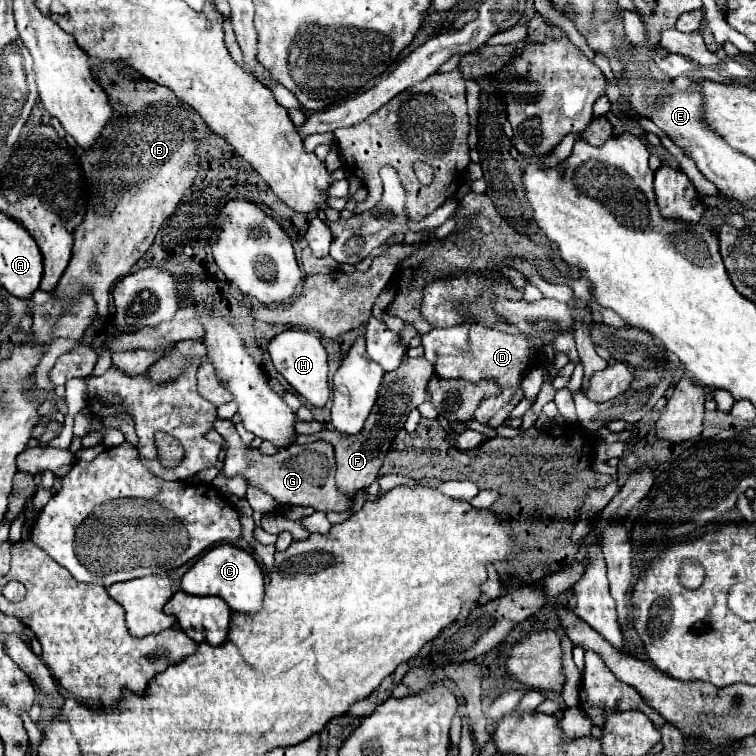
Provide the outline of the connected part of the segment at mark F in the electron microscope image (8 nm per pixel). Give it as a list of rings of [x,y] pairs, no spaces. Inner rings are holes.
[[[407,358],[401,362],[399,368],[393,372],[383,374],[383,382],[379,386],[379,398],[365,420],[365,426],[361,434],[339,434],[339,432],[323,430],[315,435],[297,435],[295,444],[308,444],[316,440],[329,440],[335,446],[335,458],[337,458],[337,486],[343,492],[353,492],[371,486],[371,482],[377,478],[379,468],[385,460],[385,454],[391,448],[391,442],[395,440],[397,432],[403,428],[407,422],[407,416],[413,408],[417,408],[421,402],[427,400],[427,382],[435,374],[433,364],[427,358]]]

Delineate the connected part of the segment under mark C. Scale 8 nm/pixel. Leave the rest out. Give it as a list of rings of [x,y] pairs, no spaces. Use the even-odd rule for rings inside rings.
[[[219,544],[207,550],[187,570],[187,574],[181,578],[181,590],[195,596],[219,596],[235,612],[255,614],[263,602],[263,572],[249,552],[233,544]]]

